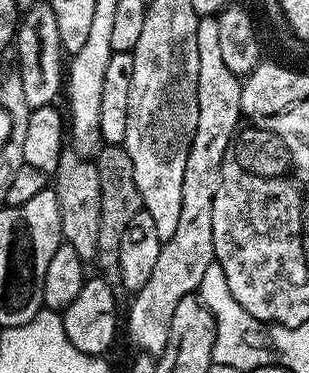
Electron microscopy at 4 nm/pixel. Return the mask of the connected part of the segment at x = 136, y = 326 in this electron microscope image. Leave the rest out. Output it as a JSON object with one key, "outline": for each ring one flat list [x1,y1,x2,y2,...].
{"outline":[[215,16,202,17,197,26,197,130,193,134,193,142,189,150,189,158,185,162,185,182,181,186,181,219,177,222,177,230,173,238,164,240,161,254,157,254,157,262,153,265,153,274,141,290,130,297,131,309,125,312,125,332,127,340,140,353,158,357,165,350,165,342,169,342,169,326,173,322,173,313,181,298,198,293,201,277,215,258,213,250,213,198,221,182,221,166,223,155,241,124,241,80,225,66,220,53,219,32]]}

